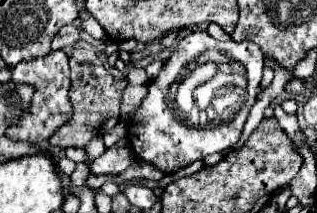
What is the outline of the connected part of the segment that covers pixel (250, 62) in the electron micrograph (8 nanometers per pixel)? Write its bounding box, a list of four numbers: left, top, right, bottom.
[130,30,264,174]

